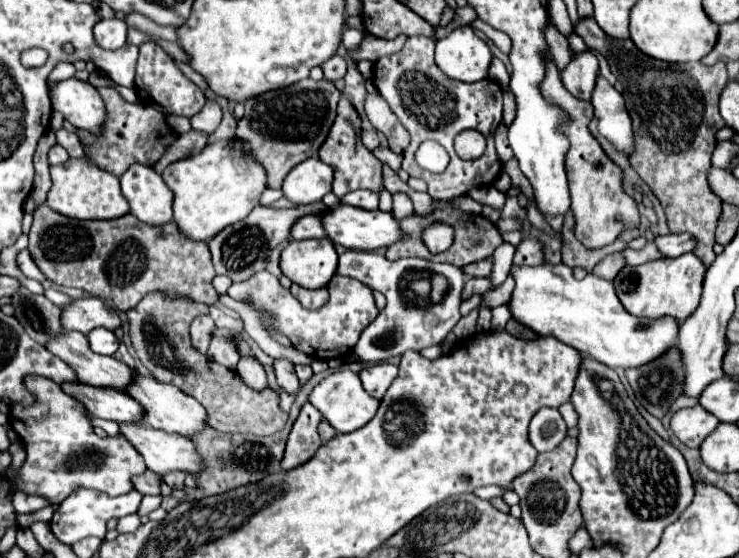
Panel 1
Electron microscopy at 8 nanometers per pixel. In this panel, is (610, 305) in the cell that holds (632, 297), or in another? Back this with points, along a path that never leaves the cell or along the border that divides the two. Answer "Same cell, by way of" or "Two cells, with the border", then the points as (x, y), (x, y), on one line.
Two cells, with the border (612, 281), (615, 293), (627, 313), (638, 318), (654, 320), (673, 318), (674, 322), (680, 324)

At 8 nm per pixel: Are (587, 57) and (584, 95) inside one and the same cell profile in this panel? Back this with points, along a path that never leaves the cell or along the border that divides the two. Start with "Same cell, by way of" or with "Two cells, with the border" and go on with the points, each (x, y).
Same cell, by way of (585, 95)

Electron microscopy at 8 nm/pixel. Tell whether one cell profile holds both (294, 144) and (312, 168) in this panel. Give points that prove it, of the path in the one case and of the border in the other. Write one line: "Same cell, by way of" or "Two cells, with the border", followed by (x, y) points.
Two cells, with the border (282, 189), (283, 181), (293, 167), (311, 157), (318, 158)

